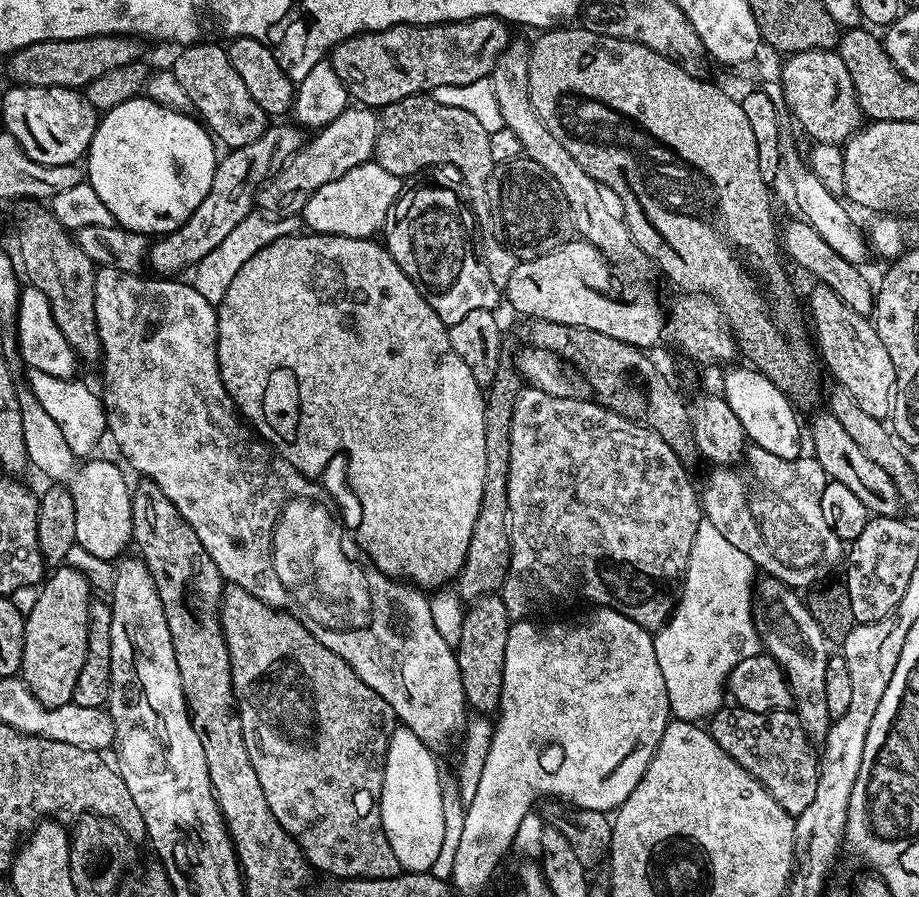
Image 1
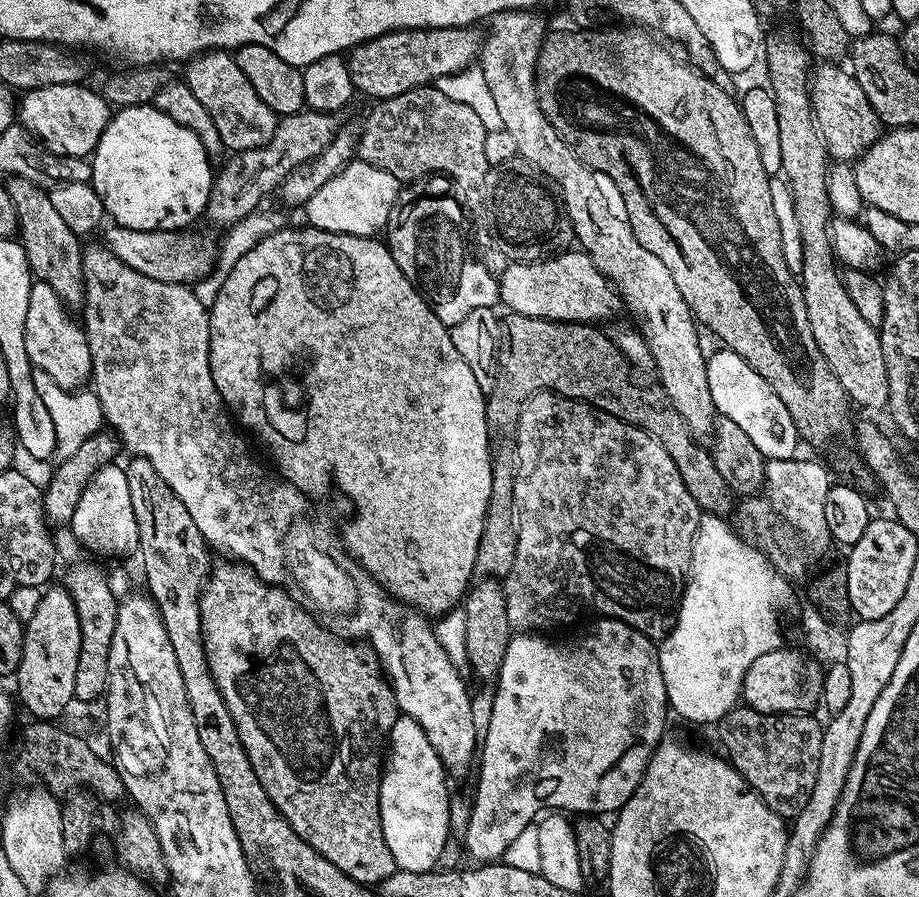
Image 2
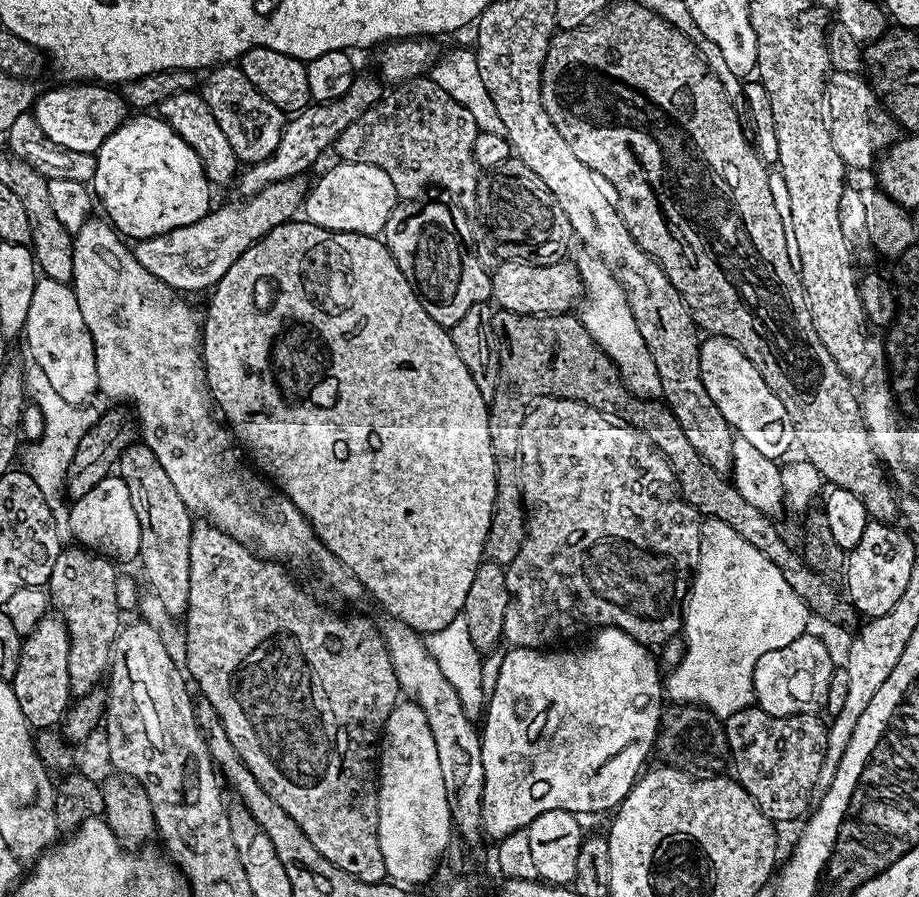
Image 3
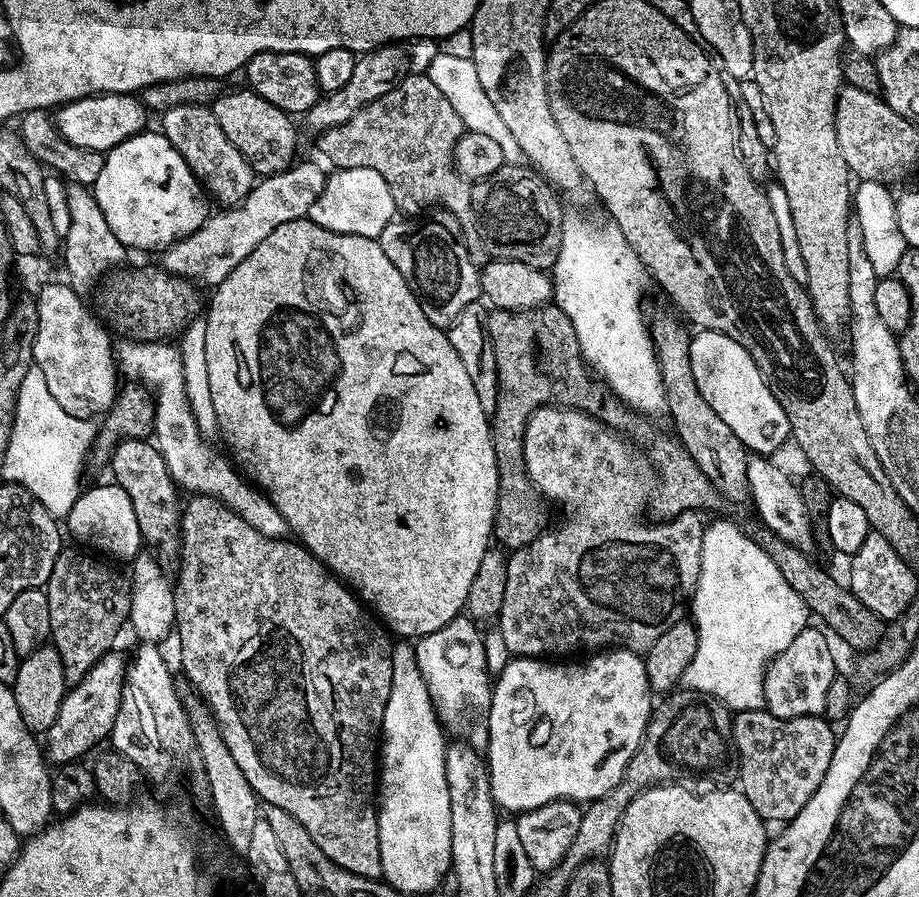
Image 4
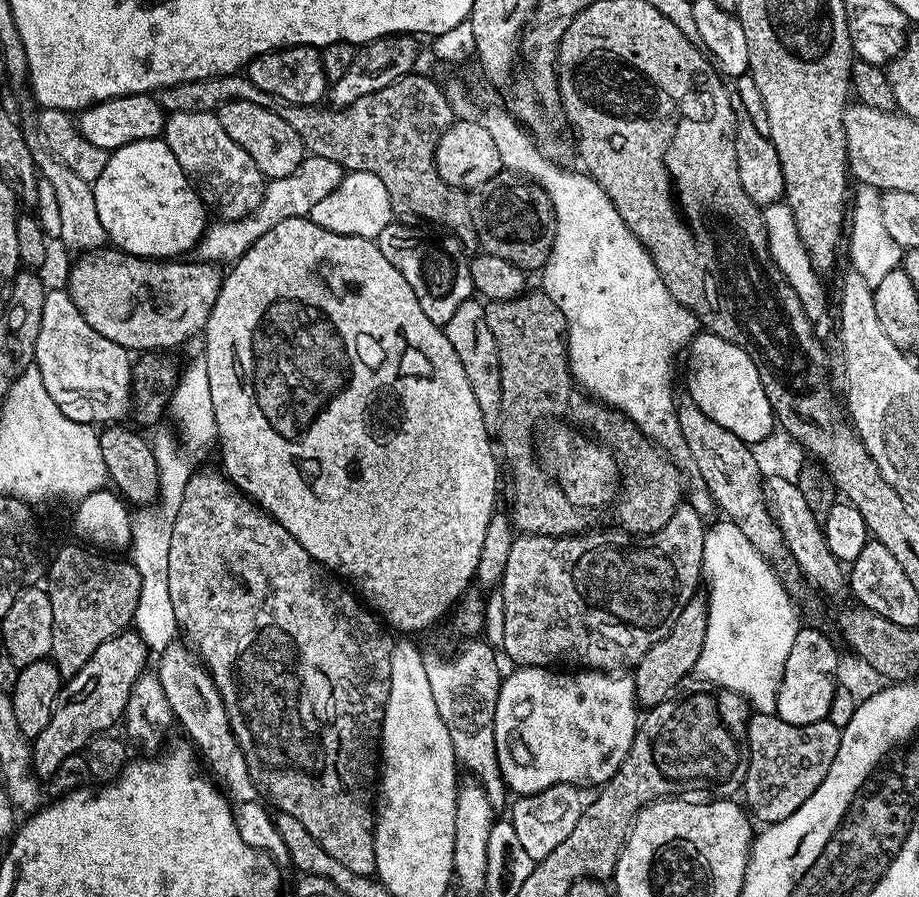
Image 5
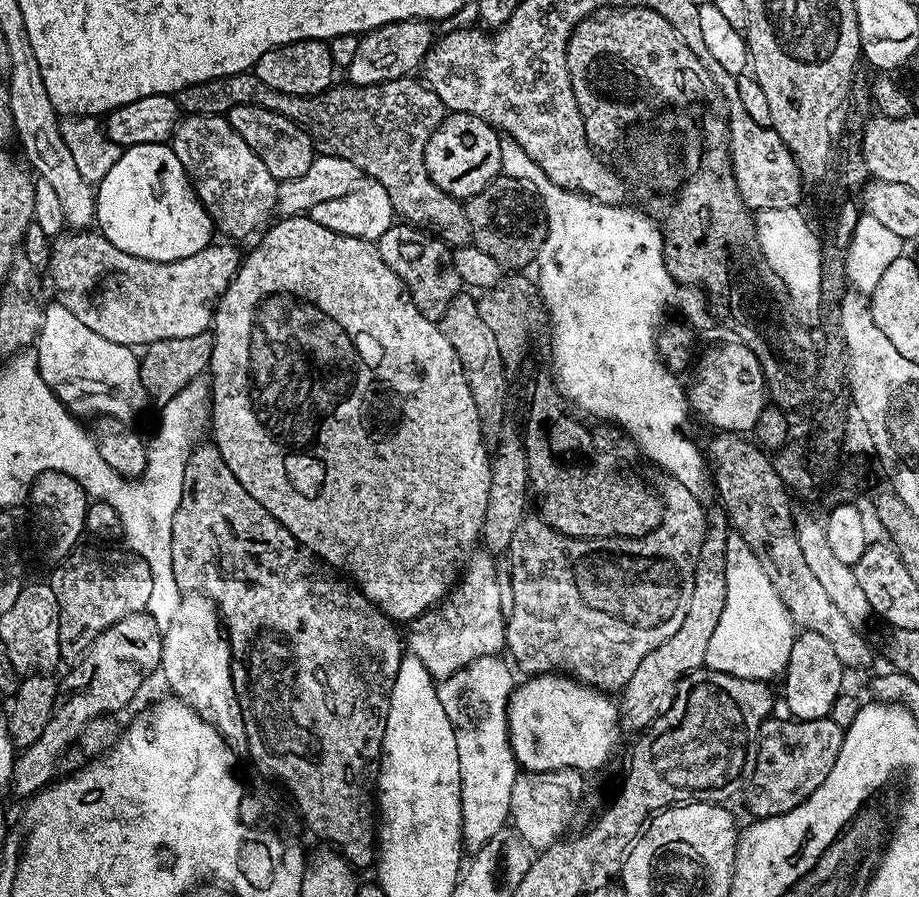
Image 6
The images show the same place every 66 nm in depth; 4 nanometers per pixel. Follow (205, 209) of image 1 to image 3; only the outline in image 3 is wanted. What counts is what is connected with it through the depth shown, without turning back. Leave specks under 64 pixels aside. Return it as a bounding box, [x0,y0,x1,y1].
[234,75,385,198]

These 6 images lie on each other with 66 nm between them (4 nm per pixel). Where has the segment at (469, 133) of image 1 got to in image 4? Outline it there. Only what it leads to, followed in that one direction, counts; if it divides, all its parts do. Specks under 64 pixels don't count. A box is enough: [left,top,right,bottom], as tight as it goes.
[319,74,489,268]

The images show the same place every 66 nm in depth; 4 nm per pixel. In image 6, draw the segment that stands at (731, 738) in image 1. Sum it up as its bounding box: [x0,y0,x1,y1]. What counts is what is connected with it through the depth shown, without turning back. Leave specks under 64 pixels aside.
[746,718,844,818]

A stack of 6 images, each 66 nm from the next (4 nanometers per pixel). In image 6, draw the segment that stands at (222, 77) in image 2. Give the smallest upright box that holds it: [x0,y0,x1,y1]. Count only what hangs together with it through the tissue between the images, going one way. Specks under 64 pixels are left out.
[226,106,318,182]

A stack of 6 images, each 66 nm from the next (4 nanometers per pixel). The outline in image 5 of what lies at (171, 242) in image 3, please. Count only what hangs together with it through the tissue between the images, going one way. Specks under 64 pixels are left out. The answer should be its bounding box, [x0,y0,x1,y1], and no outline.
[194,155,346,266]

